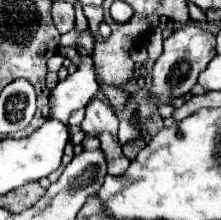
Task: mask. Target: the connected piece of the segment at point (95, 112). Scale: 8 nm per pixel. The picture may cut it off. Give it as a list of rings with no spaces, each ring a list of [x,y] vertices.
[[[90,101],[86,105],[86,117],[80,127],[86,135],[100,139],[100,149],[108,161],[108,173],[122,175],[130,161],[122,155],[122,147],[118,143],[118,117],[114,115],[114,109],[104,101]]]

